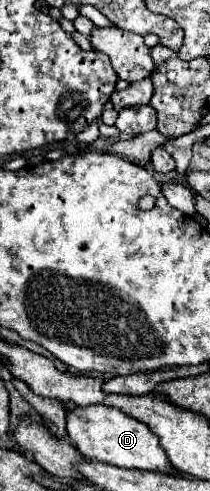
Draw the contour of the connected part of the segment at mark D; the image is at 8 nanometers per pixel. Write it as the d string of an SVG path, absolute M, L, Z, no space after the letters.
M106 405L76 407L74 411L68 413L66 429L68 429L68 437L78 445L78 451L88 459L124 467L124 469L178 475L172 463L168 463L168 457L160 447L156 433L152 433L146 423L140 423L138 419L122 413L120 409L106 407Z

